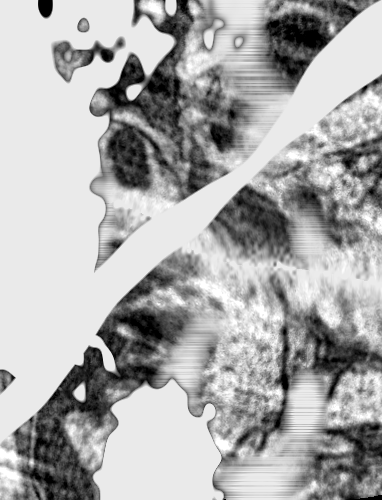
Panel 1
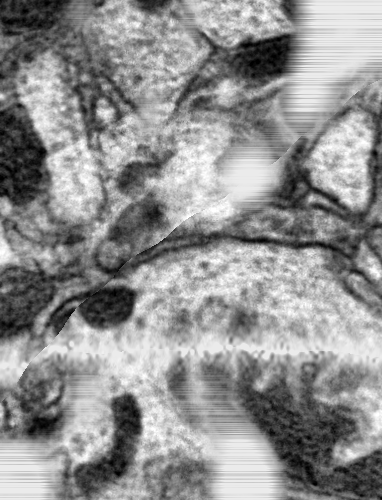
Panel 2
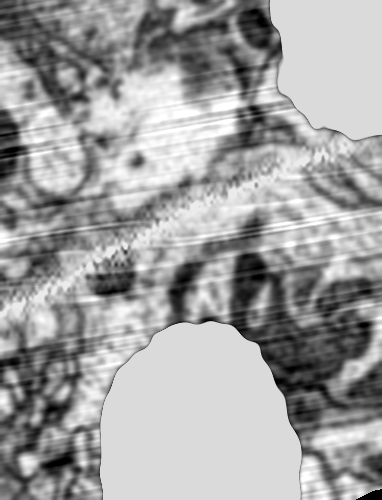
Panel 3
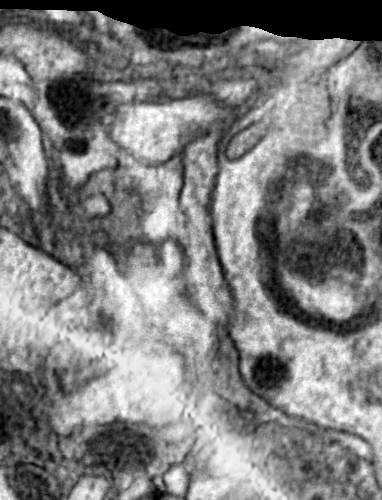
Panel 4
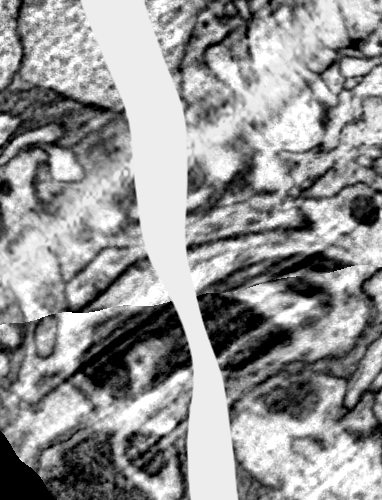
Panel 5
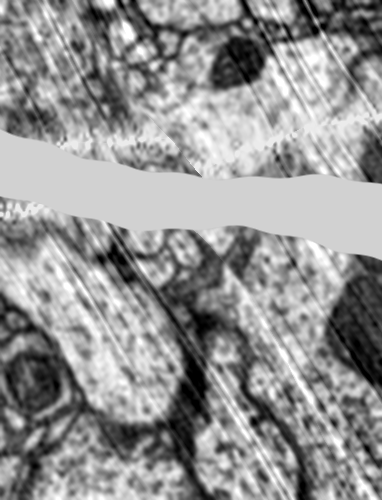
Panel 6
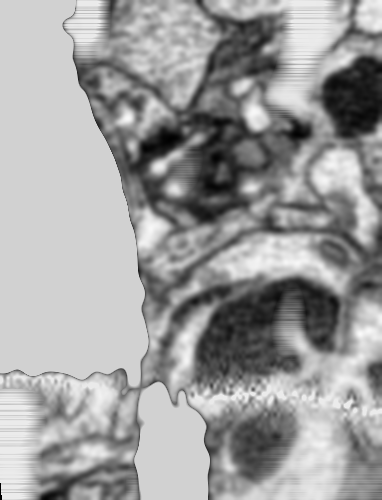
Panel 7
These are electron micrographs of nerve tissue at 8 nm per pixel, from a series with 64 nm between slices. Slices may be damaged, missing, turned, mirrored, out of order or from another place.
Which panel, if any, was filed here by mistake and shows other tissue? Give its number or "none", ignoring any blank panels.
6

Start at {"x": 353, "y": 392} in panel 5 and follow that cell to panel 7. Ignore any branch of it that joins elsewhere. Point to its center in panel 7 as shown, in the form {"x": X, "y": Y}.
{"x": 78, "y": 460}

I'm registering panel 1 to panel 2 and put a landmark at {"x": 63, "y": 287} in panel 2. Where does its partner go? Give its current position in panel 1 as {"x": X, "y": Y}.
{"x": 166, "y": 136}

